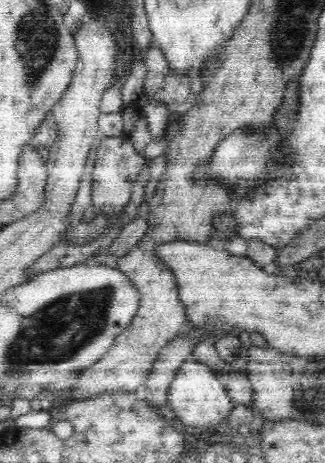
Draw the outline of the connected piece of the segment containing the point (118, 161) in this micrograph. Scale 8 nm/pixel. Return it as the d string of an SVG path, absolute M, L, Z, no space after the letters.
M125 135L101 137L101 142L95 152L96 163L92 171L92 205L99 215L119 213L129 204L133 184L137 175L147 169L147 160L136 153L133 143Z

